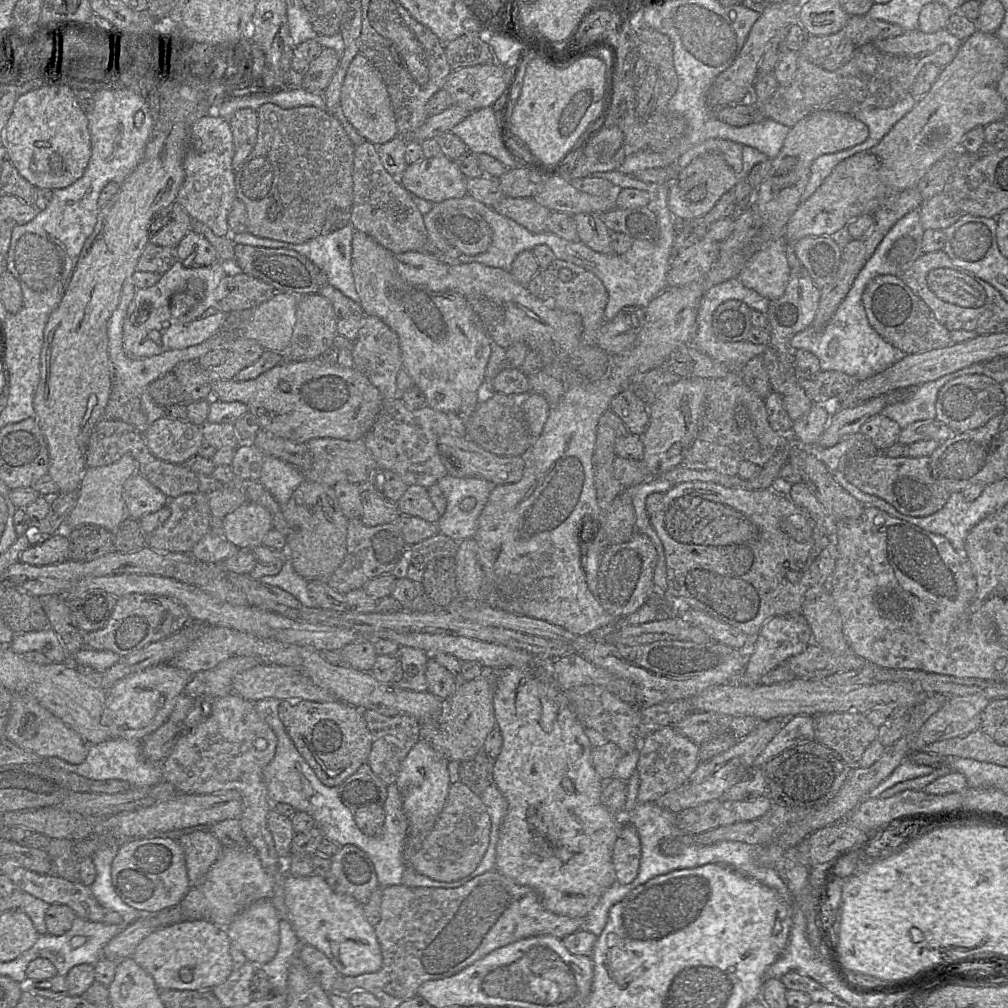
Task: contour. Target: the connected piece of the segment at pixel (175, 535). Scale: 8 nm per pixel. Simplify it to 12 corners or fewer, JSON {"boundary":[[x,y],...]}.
{"boundary":[[206,493],[169,499],[147,535],[159,552],[189,554],[211,531]]}

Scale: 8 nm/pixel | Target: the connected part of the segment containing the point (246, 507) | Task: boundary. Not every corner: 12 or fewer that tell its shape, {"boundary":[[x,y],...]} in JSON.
{"boundary":[[247,502],[221,520],[238,549],[262,545],[273,528],[263,506]]}

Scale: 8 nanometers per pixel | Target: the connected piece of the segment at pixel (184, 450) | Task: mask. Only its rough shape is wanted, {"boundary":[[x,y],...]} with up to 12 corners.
{"boundary":[[162,416],[144,440],[156,458],[183,464],[198,454],[200,425]]}

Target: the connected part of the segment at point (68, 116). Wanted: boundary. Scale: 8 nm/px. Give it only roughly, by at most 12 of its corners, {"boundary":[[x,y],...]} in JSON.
{"boundary":[[68,85],[18,97],[6,158],[36,188],[63,189],[91,157]]}

